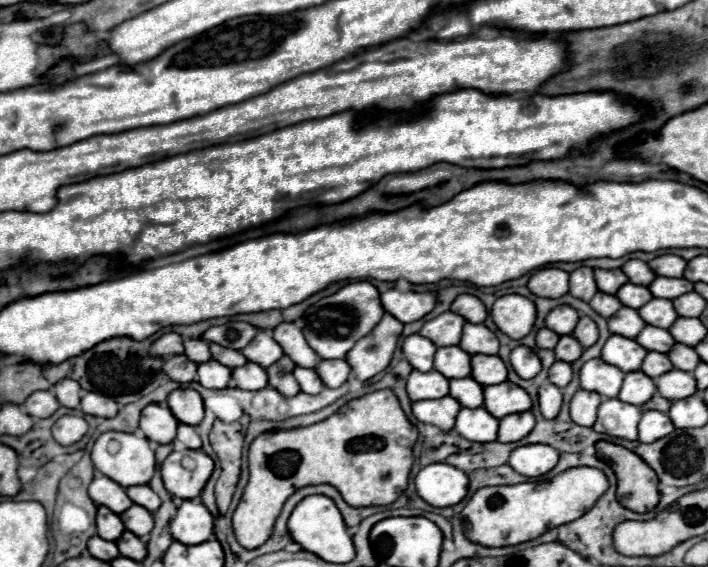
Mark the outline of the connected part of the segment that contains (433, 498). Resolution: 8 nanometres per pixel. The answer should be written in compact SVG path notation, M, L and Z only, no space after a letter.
M428 464L416 476L418 496L430 506L444 508L458 504L468 492L468 476L450 464Z

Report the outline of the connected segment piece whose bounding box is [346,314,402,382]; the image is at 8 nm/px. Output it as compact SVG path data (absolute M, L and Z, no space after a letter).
M384 314L382 320L376 324L376 328L368 336L360 338L354 344L354 348L346 354L352 374L360 382L370 380L390 364L400 332L402 324L394 316Z

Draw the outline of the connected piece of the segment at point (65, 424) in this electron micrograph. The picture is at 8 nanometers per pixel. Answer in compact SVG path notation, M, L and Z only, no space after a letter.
M62 416L52 426L52 436L58 444L70 446L70 444L76 444L78 440L82 440L86 430L88 430L88 424L86 424L84 418L80 418L80 416Z

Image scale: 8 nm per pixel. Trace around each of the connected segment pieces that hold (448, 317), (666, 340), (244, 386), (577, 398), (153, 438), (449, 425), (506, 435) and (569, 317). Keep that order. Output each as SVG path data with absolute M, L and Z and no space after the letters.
M444 312L444 314L438 314L436 318L428 320L420 334L428 340L432 340L438 348L440 346L452 346L452 344L458 344L460 342L460 336L462 336L462 326L464 326L464 318L454 314L454 312Z
M646 326L646 328L638 334L636 342L638 342L642 348L646 348L646 350L654 350L654 352L662 352L662 354L666 354L666 352L676 344L676 340L670 336L668 330L656 328L656 326Z
M246 362L240 368L232 370L232 380L240 390L262 390L268 384L266 370L254 362Z
M578 390L570 402L570 418L580 426L592 426L596 422L600 402L602 402L600 394Z
M148 404L142 410L140 430L150 442L170 444L176 438L176 428L178 428L178 420L172 416L168 406Z
M444 396L438 400L420 400L412 404L412 412L420 422L434 424L444 432L454 428L456 414L460 408L462 408L460 402L454 400L452 396Z
M520 412L520 414L510 414L504 416L500 420L500 428L498 428L498 442L518 442L522 440L526 434L530 434L530 430L534 428L536 420L532 416L532 412Z
M558 306L546 316L546 328L556 332L558 336L566 336L566 334L572 332L578 318L580 318L580 314L574 308Z

